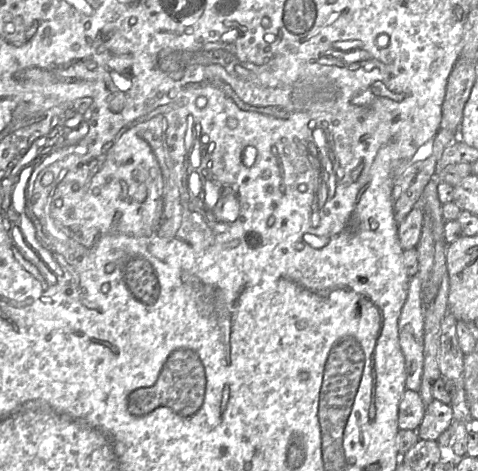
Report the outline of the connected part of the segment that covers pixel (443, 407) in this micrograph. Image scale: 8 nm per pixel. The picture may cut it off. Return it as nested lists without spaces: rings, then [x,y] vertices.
[[[433,399],[426,407],[424,417],[416,432],[419,439],[436,441],[453,421],[451,406]]]

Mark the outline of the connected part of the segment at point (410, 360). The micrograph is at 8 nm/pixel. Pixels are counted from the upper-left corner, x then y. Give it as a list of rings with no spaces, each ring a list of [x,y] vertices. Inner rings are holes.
[[[410,277],[407,299],[399,321],[399,343],[405,358],[406,389],[419,391],[423,372],[424,318],[421,304],[421,280]]]

